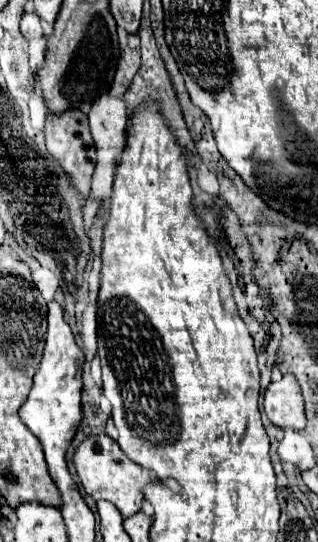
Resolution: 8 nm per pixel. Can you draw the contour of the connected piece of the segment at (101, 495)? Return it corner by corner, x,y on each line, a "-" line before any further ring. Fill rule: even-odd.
108,435
88,437
74,453
74,465
76,473
84,485
84,491
94,499
106,499
118,507
122,517
130,517
142,509
144,501
144,487
150,485
150,481
158,481
158,477
152,471
142,469
134,461
128,461
126,453
120,451
118,443
110,439

